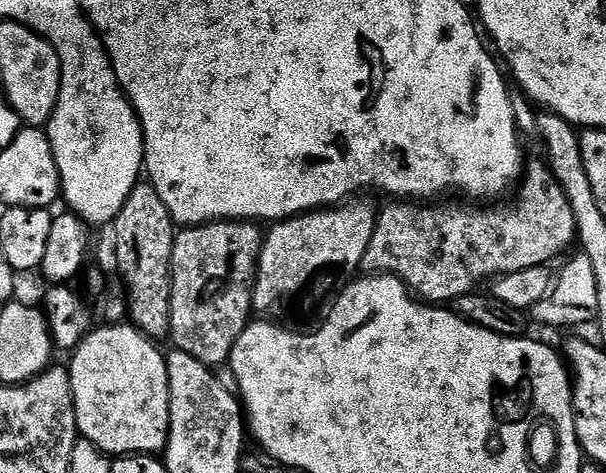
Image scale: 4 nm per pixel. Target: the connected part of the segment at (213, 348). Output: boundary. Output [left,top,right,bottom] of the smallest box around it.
[169,220,264,368]

